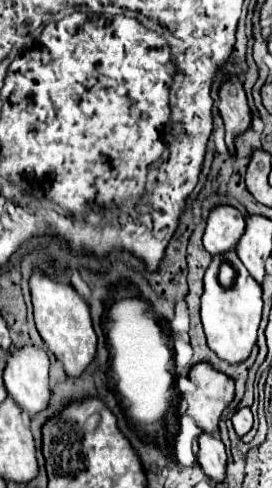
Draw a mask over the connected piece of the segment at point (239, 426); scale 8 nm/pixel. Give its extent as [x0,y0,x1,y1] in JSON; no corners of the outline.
[233,408,253,436]

